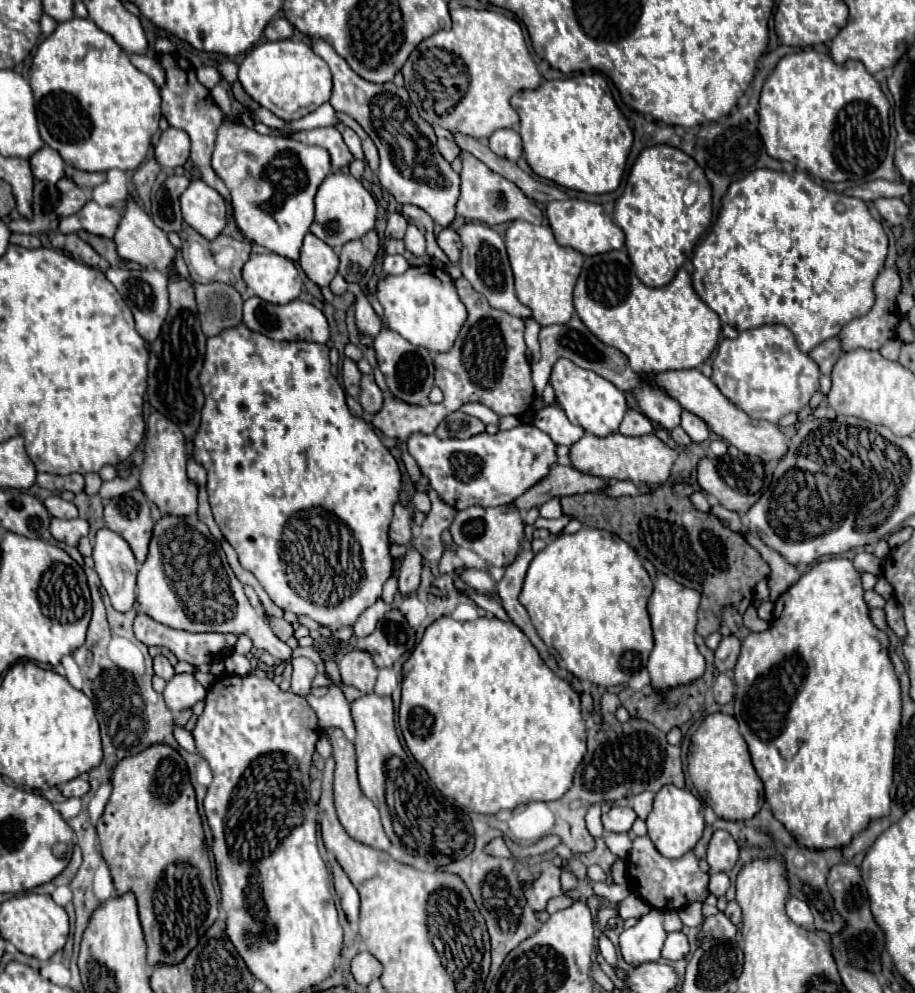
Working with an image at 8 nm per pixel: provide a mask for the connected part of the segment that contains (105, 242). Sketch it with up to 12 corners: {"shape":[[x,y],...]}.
{"shape":[[80,235],[86,243],[96,249],[112,267],[118,265],[116,245],[112,239]]}

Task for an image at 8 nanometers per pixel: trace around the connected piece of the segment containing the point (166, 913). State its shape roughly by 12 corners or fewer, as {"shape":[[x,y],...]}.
{"shape":[[164,743],[124,757],[96,825],[148,963],[216,921],[196,793]]}

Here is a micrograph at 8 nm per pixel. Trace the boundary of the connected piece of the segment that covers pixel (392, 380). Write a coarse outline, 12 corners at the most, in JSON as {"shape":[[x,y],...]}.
{"shape":[[388,327],[374,337],[390,391],[410,405],[428,401],[432,353]]}

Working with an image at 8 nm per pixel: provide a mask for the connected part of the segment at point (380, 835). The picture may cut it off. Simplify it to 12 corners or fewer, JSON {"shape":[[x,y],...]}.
{"shape":[[332,731],[334,803],[356,841],[388,851],[376,805],[358,785],[354,745]]}

